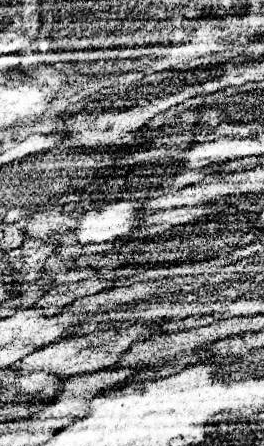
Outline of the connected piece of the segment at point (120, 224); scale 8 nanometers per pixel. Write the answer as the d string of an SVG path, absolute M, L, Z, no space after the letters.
M117 201L105 207L85 211L79 217L79 225L73 229L73 237L81 245L103 243L123 237L133 229L133 225L137 225L137 219L141 217L141 207L143 203Z

